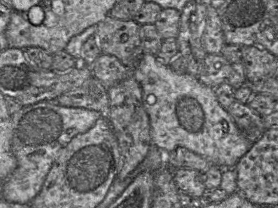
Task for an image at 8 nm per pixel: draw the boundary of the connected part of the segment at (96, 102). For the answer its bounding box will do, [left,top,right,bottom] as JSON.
[54,75,108,120]

